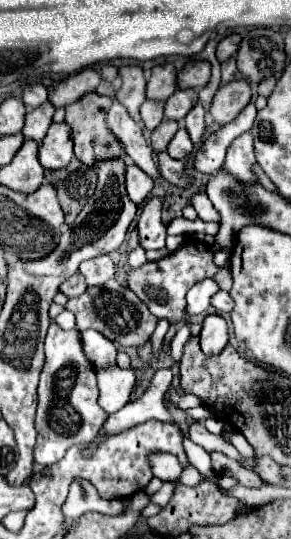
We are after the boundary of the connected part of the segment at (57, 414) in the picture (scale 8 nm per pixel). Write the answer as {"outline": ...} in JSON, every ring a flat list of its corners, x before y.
{"outline":[[52,321,46,335,46,363,38,385,38,441,34,447,34,461,42,467,58,463,72,445,90,443,106,417,108,413,98,405,96,369,84,355,80,331,64,331]]}

